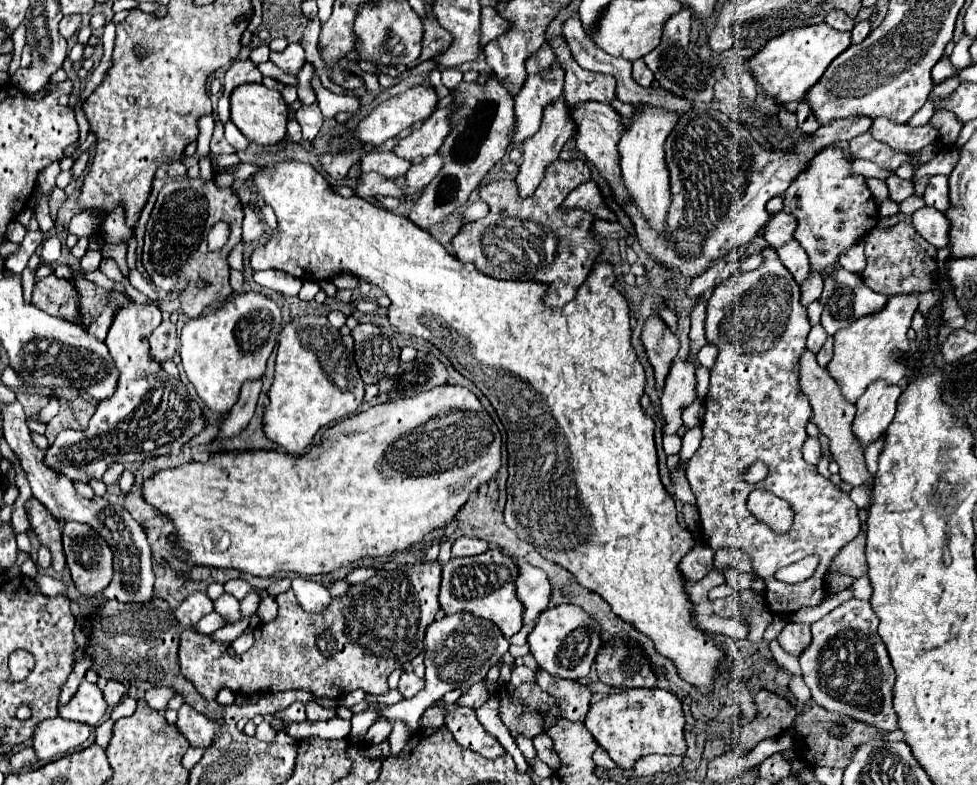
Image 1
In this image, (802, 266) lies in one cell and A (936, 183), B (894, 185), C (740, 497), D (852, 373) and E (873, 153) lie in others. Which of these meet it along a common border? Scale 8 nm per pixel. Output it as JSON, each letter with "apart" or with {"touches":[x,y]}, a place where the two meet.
{"A":"apart","B":"apart","C":{"touches":[787,268]},"D":"apart","E":"apart"}

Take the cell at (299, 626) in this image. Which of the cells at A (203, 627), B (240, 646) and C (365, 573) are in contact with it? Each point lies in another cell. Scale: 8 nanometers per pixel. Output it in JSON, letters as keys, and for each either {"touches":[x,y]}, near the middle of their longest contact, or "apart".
{"A":{"touches":[199,632]},"B":{"touches":[247,649]},"C":{"touches":[367,579]}}

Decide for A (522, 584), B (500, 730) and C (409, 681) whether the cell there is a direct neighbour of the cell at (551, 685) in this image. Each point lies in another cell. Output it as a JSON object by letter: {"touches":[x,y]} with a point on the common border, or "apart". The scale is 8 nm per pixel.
{"A":"apart","B":"apart","C":"apart"}

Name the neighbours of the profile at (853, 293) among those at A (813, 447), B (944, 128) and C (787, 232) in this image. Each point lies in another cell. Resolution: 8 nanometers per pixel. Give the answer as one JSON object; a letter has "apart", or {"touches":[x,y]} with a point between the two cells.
{"A":"apart","B":"apart","C":"apart"}

